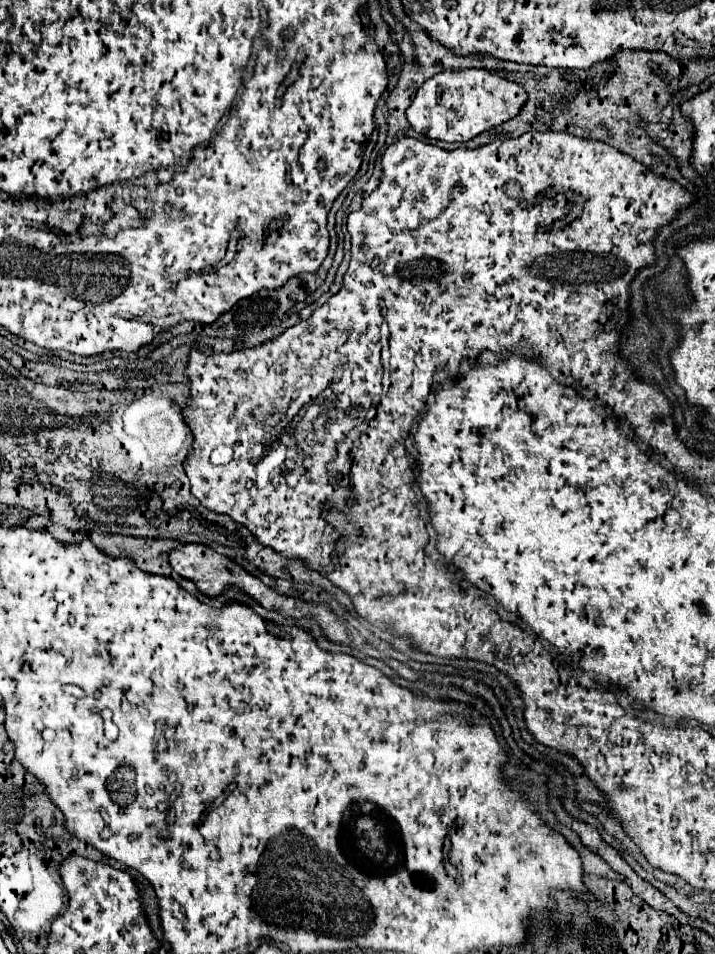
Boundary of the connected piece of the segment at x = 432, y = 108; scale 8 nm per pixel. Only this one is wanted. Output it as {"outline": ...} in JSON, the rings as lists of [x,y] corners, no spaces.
{"outline":[[[458,70],[458,72],[442,72],[436,74],[434,78],[426,80],[410,108],[406,110],[410,126],[418,132],[424,134],[432,140],[442,140],[442,142],[466,142],[484,130],[490,130],[494,126],[500,126],[522,110],[526,104],[528,94],[524,92],[522,86],[516,82],[510,82],[506,78],[500,78],[492,72],[486,70]]]}

